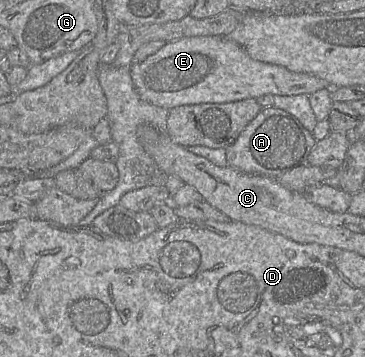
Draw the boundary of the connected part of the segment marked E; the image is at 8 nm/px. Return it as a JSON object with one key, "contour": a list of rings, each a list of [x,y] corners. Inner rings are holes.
{"contour":[[[225,36],[184,37],[168,42],[143,62],[132,64],[129,70],[140,98],[167,110],[181,105],[256,99],[266,94],[310,96],[329,86],[317,76],[254,60],[241,45]]]}

